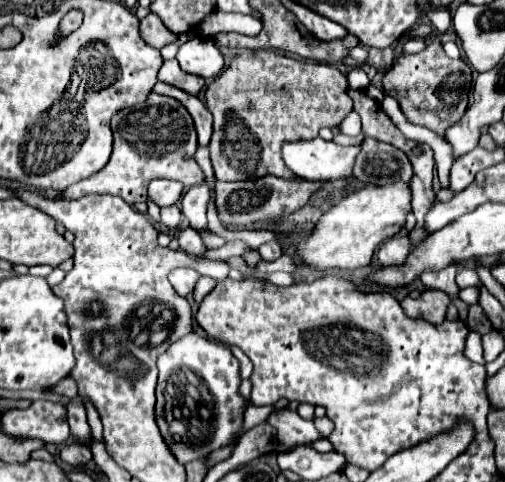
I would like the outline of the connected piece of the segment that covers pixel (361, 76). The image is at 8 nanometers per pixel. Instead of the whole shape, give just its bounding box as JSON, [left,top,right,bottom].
[347,68,369,88]

